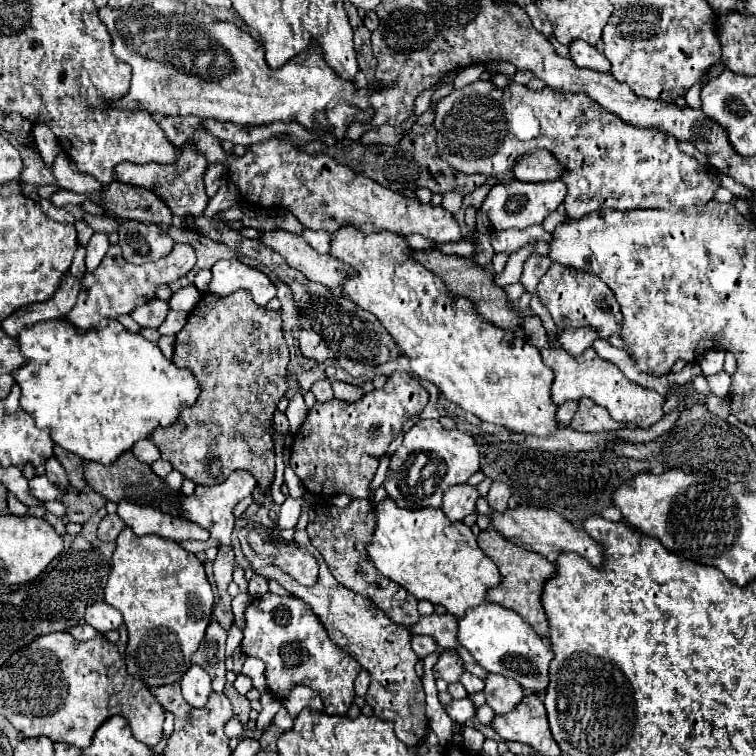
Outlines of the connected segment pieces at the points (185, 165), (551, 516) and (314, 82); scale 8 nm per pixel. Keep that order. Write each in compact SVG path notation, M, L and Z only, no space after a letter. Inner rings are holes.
M188 144L186 148L182 148L176 164L172 164L172 166L162 166L162 164L136 166L136 164L128 164L128 162L118 164L118 180L152 190L158 198L162 198L162 202L172 210L174 216L188 218L188 216L200 216L204 212L208 200L210 200L206 196L204 180L202 180L202 176L206 172L206 166L208 166L206 158L198 156L194 152L194 148Z
M516 508L506 512L506 516L498 516L498 512L492 512L492 526L500 530L510 542L538 552L542 556L548 556L550 552L576 552L578 556L586 558L592 566L602 568L604 562L604 550L602 544L594 542L582 528L572 526L568 520L564 520L558 512L546 510L546 508Z
M104 6L100 10L100 20L108 26L114 38L114 54L122 62L132 66L132 84L128 96L114 102L114 106L124 110L146 110L150 114L164 114L164 116L200 116L200 118L214 118L222 122L234 122L242 126L256 126L256 124L270 124L274 120L290 122L298 120L304 128L328 126L324 108L330 102L350 102L358 104L360 108L368 106L368 96L358 98L356 84L344 82L338 78L336 72L326 64L322 58L322 50L318 44L312 44L306 52L292 58L278 70L272 70L264 60L262 44L252 38L248 32L242 32L238 26L230 22L200 22L194 18L184 16L162 16L148 8L116 8ZM210 60L216 64L210 66Z

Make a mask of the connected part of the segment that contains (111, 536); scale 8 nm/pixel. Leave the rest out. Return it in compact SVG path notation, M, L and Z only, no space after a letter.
M108 514L100 524L98 524L98 538L102 542L114 542L118 538L118 534L122 532L126 524L118 518L118 514Z

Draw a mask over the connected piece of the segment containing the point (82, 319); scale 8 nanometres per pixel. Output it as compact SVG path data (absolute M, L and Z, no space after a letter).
M114 244L108 248L100 266L94 272L86 272L84 278L80 280L80 292L78 292L76 306L64 316L64 320L74 324L74 328L78 328L78 330L92 330L104 318L118 318L122 314L130 314L138 306L154 300L156 288L160 284L170 284L170 282L186 276L194 268L194 264L196 264L196 252L188 244L176 244L174 252L170 256L166 256L158 262L142 264L142 266L128 264L122 258L122 250L118 248L118 244Z

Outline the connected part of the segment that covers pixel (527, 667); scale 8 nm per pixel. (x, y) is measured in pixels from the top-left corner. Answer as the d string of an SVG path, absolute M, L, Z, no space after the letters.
M490 602L470 608L470 612L458 620L458 642L484 670L516 680L528 694L546 694L550 682L548 668L554 652L516 612Z

